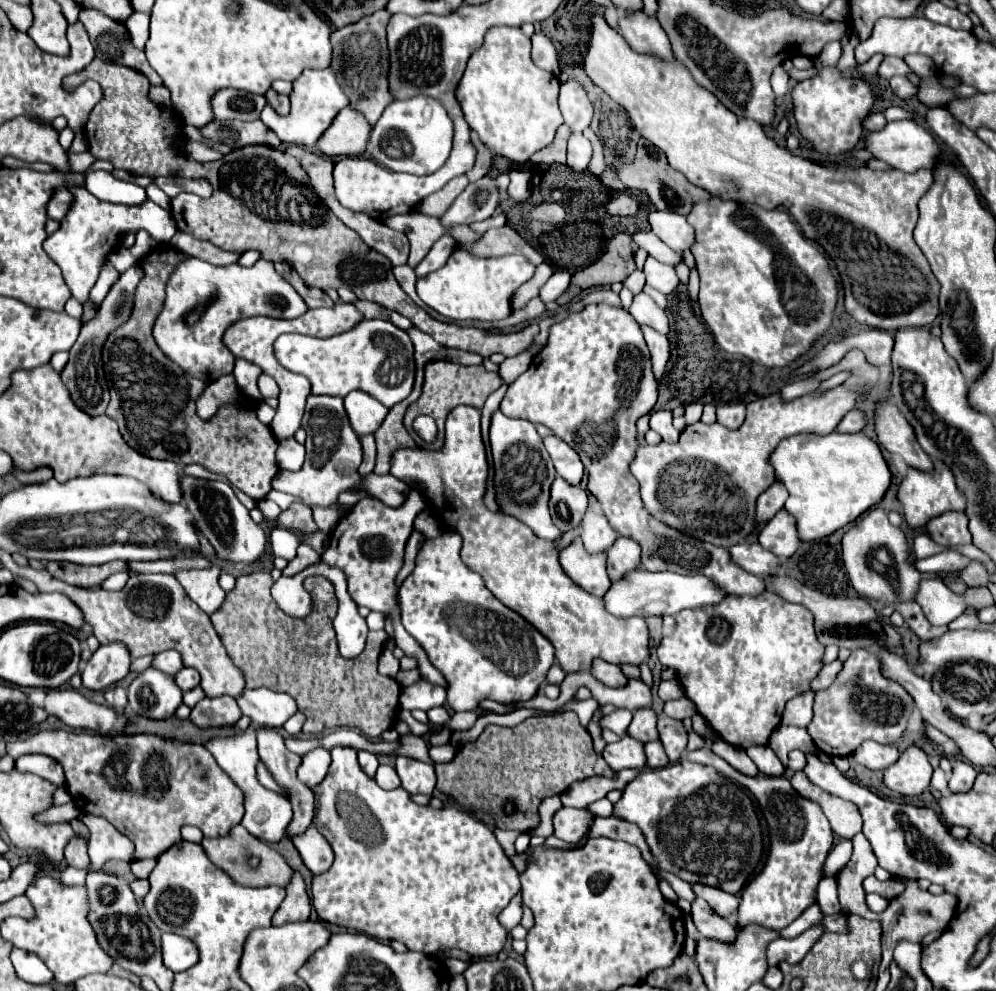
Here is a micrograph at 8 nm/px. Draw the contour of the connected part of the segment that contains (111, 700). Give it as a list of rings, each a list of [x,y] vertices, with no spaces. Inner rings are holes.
[[[110,687],[104,693],[104,697],[106,697],[106,705],[116,709],[116,711],[122,711],[126,707],[126,703],[128,703],[126,701],[126,689],[122,689],[122,687]]]

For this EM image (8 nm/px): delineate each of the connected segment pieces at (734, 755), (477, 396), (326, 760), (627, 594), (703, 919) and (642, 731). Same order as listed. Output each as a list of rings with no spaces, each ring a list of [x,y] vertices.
[[[718,741],[718,743],[712,743],[710,749],[722,757],[724,761],[728,761],[732,767],[738,767],[740,773],[748,773],[748,775],[758,775],[758,767],[752,763],[752,759],[740,749],[740,747],[732,747],[730,743],[726,741]]]
[[[434,360],[428,362],[424,369],[424,387],[422,387],[422,395],[418,397],[418,401],[414,401],[406,415],[404,415],[404,427],[406,431],[412,431],[412,421],[416,415],[432,415],[436,425],[440,427],[438,439],[434,443],[424,443],[418,435],[414,435],[416,443],[424,449],[432,449],[438,451],[444,447],[444,421],[450,413],[452,407],[456,405],[472,405],[476,409],[480,409],[484,405],[484,401],[488,399],[490,393],[494,393],[498,387],[502,385],[502,379],[498,373],[486,373],[484,365],[474,365],[474,367],[464,367],[464,365],[456,365],[456,363],[444,360]]]
[[[314,749],[302,757],[302,765],[298,769],[298,779],[306,787],[314,789],[326,777],[328,767],[330,767],[330,751]]]
[[[636,569],[626,573],[622,579],[614,581],[602,599],[606,611],[616,617],[632,617],[632,615],[648,617],[644,613],[656,613],[658,617],[664,617],[664,615],[676,615],[682,609],[718,603],[724,595],[726,595],[724,591],[720,591],[710,579],[704,577],[688,577],[672,571],[650,573],[644,569]]]
[[[696,897],[692,901],[692,921],[694,921],[696,929],[700,931],[700,935],[704,935],[708,939],[732,941],[736,935],[734,925],[730,925],[728,919],[720,917],[716,911],[712,911],[712,907],[700,897]]]
[[[638,709],[634,713],[632,723],[628,725],[626,735],[640,741],[640,743],[648,743],[648,741],[656,741],[658,739],[658,731],[656,731],[656,713],[652,709]]]

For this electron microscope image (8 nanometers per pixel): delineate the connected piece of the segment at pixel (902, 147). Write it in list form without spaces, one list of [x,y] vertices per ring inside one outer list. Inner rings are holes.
[[[908,119],[888,121],[884,129],[868,133],[866,139],[864,139],[864,149],[868,153],[872,153],[874,159],[880,159],[880,161],[888,163],[890,167],[900,169],[904,173],[918,171],[920,167],[932,169],[934,163],[940,159],[940,147],[936,145],[932,133],[926,131],[922,125],[918,125],[914,121],[908,121]]]

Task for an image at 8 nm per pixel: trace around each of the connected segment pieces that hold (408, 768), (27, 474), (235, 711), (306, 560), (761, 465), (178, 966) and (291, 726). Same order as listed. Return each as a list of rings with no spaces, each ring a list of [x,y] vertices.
[[[398,757],[396,759],[396,773],[402,781],[402,787],[410,793],[410,795],[430,795],[434,791],[436,785],[436,775],[434,775],[434,767],[416,759],[408,759],[408,757]]]
[[[12,467],[12,475],[20,483],[42,483],[42,481],[48,481],[54,473],[48,467],[38,467],[34,471],[18,471],[16,467]]]
[[[222,695],[222,697],[204,697],[192,707],[190,721],[200,729],[222,729],[222,727],[236,727],[240,721],[242,711],[236,699]]]
[[[300,545],[296,557],[288,563],[288,567],[282,571],[282,575],[296,575],[296,573],[300,573],[304,567],[316,563],[316,559],[320,559],[320,557],[318,557],[318,553],[316,553],[314,549],[310,549],[308,545]]]
[[[842,385],[830,389],[824,395],[812,393],[812,395],[804,395],[794,401],[788,401],[788,403],[782,403],[780,395],[776,393],[776,395],[760,397],[748,403],[746,421],[736,431],[726,429],[720,423],[712,423],[712,425],[696,423],[696,425],[684,427],[680,441],[674,445],[664,443],[664,441],[658,445],[648,445],[648,443],[640,445],[634,461],[630,463],[630,471],[640,483],[640,497],[646,511],[654,519],[666,523],[668,527],[678,529],[690,537],[708,541],[718,547],[728,549],[744,541],[756,529],[756,525],[752,525],[752,515],[754,515],[754,503],[758,495],[774,483],[772,469],[768,467],[768,455],[786,437],[800,435],[800,433],[816,433],[816,435],[832,433],[836,429],[836,423],[840,423],[840,419],[850,409],[856,407],[856,397],[858,393],[854,389],[848,389]]]
[[[164,933],[162,935],[162,959],[164,959],[164,965],[172,973],[180,973],[196,965],[198,955],[196,955],[196,947],[192,947],[188,939],[180,939],[180,935]]]
[[[296,713],[296,715],[292,715],[292,719],[288,719],[286,723],[284,723],[284,733],[288,733],[288,735],[300,735],[302,733],[302,725],[304,725],[304,721],[306,721],[306,717],[302,715],[302,713]]]

